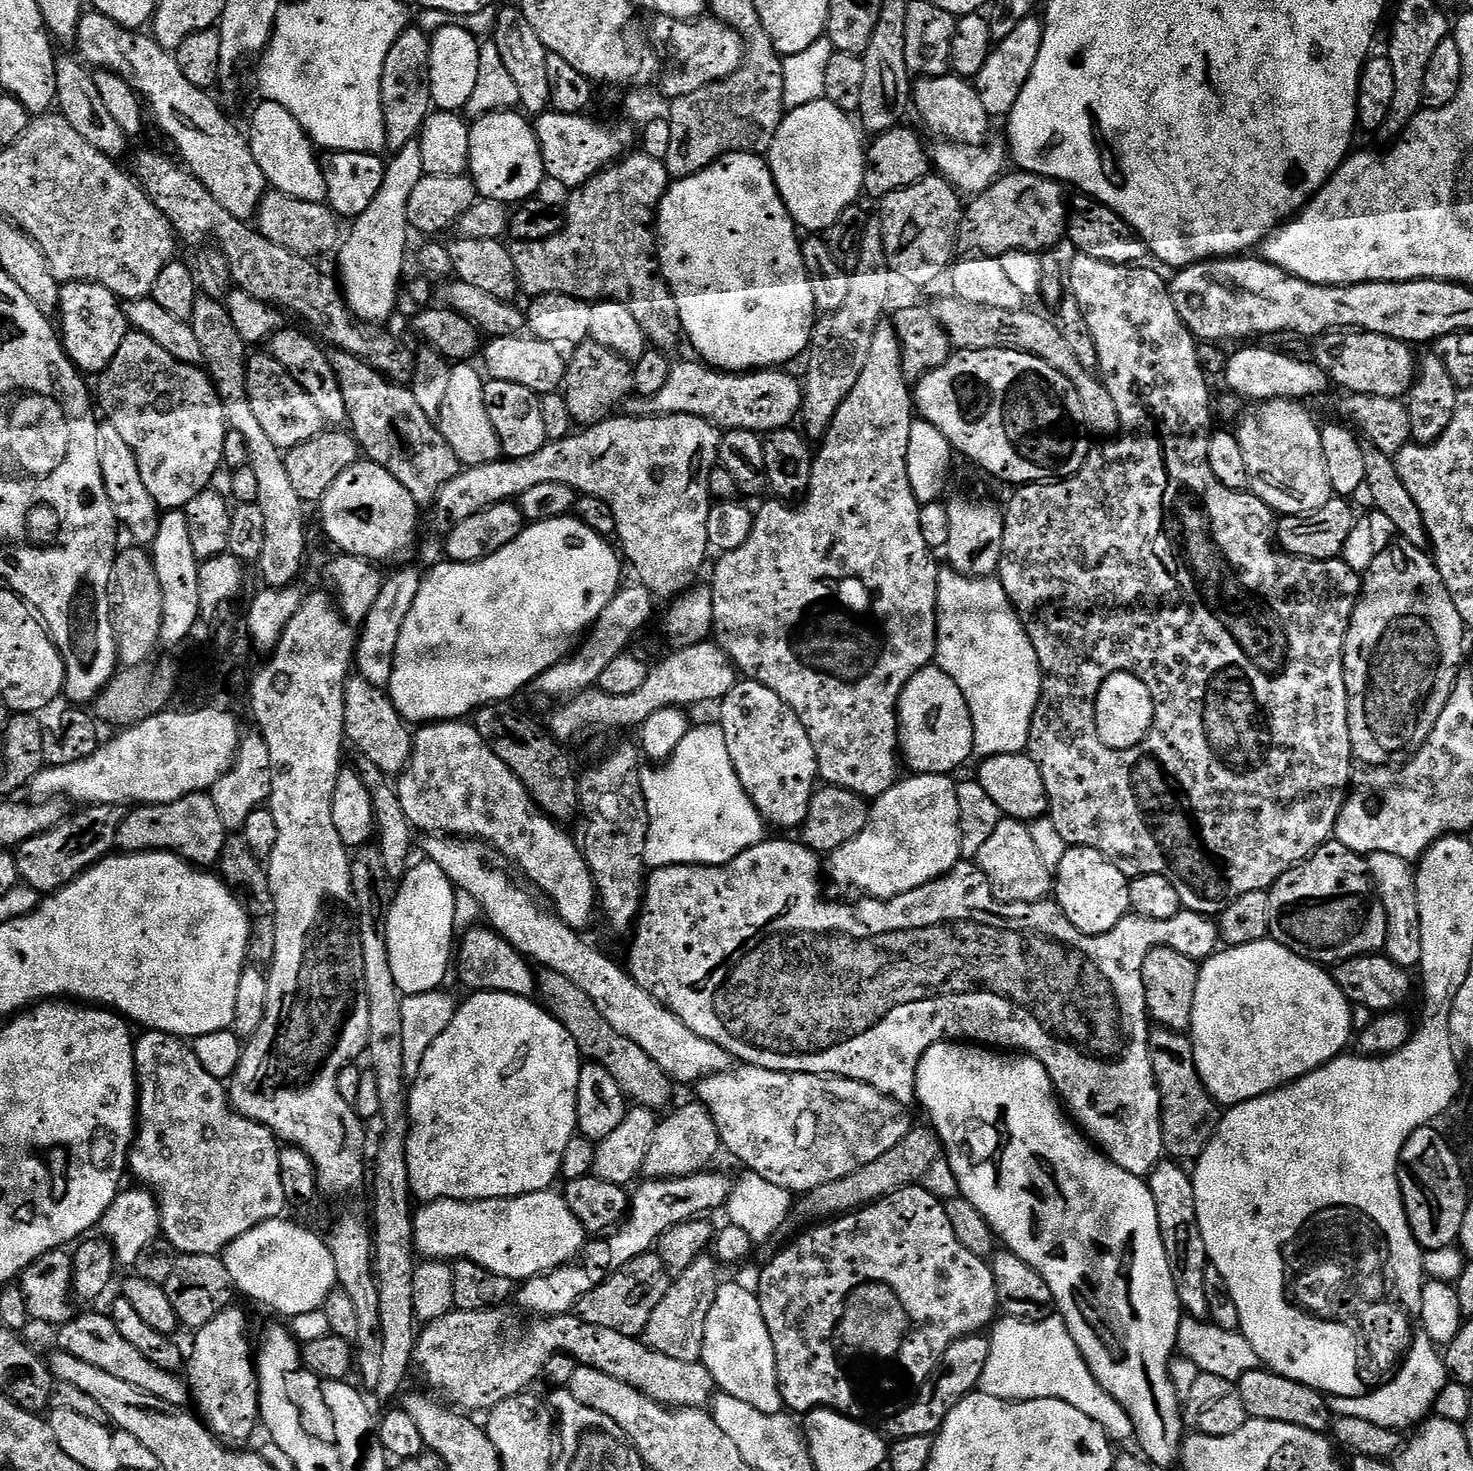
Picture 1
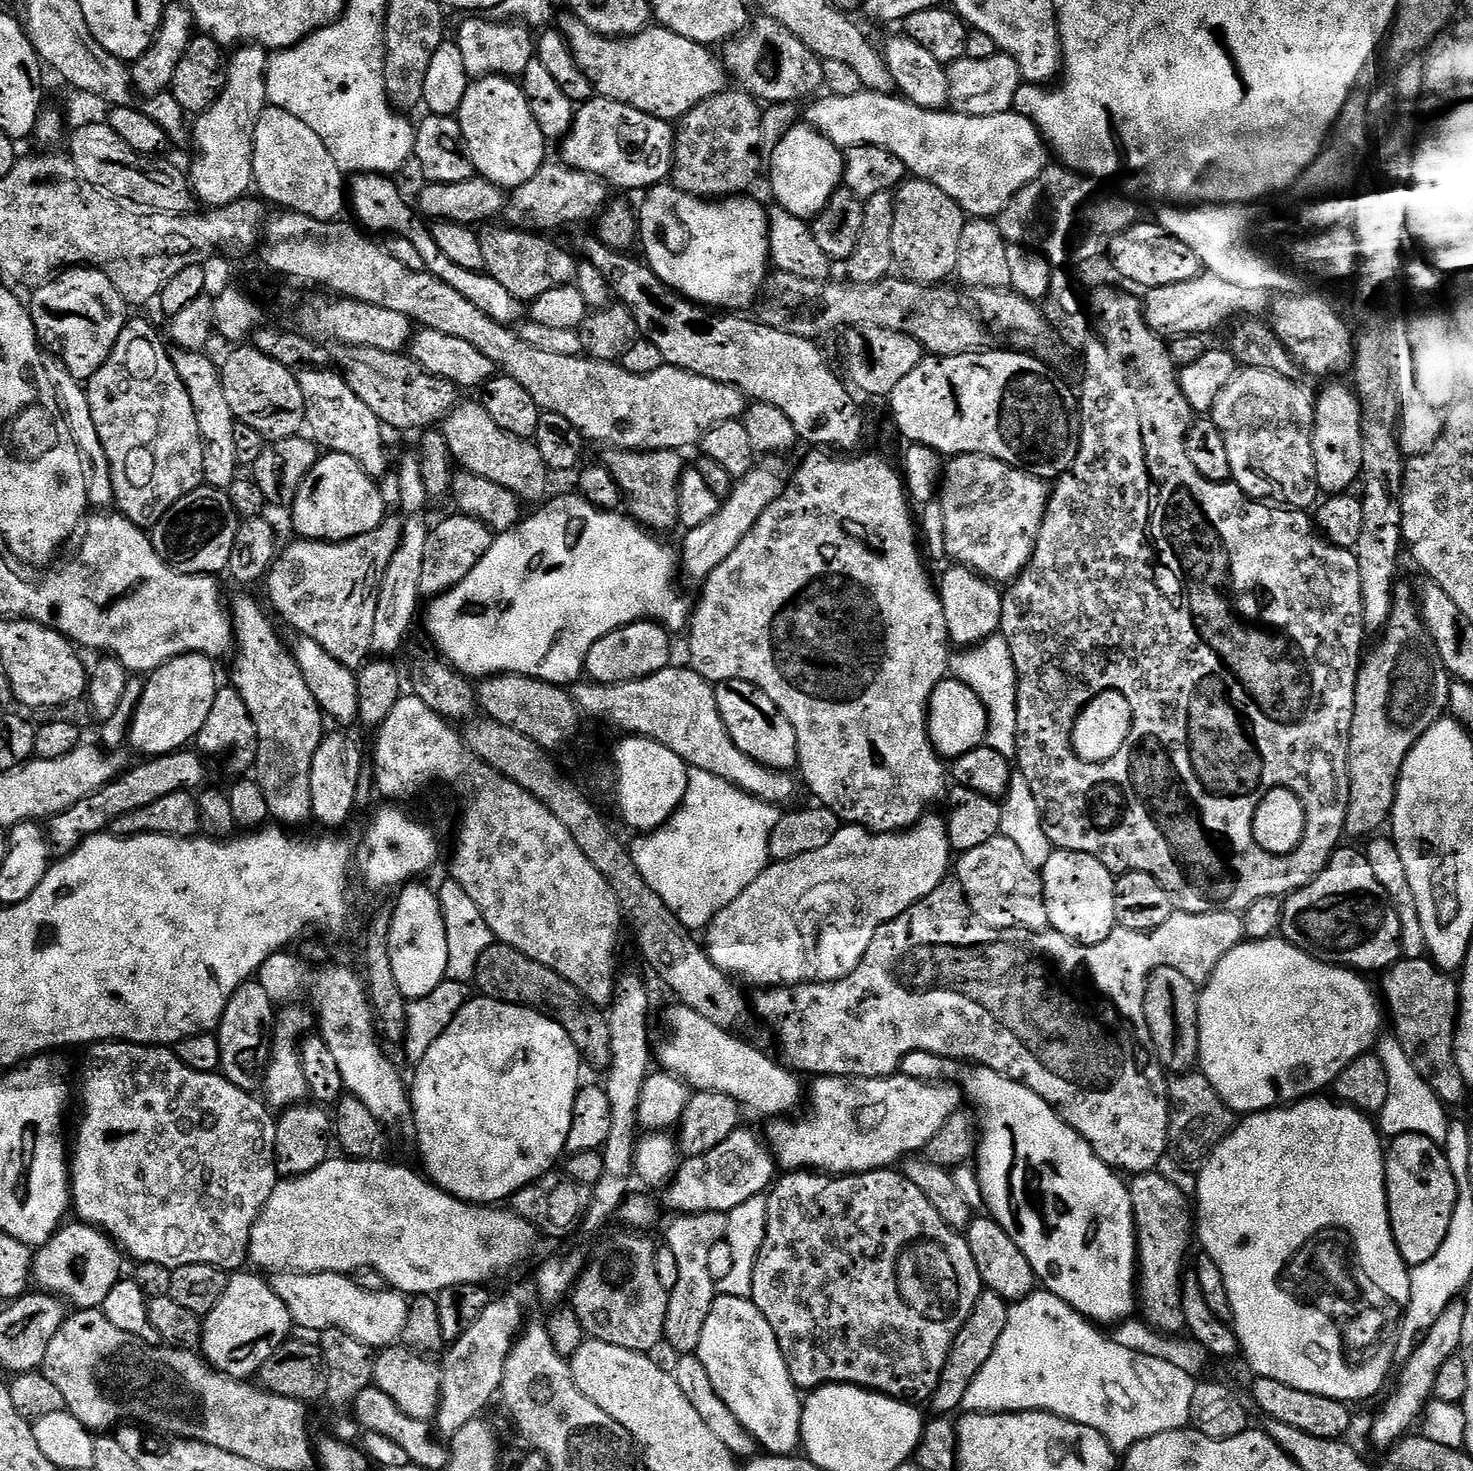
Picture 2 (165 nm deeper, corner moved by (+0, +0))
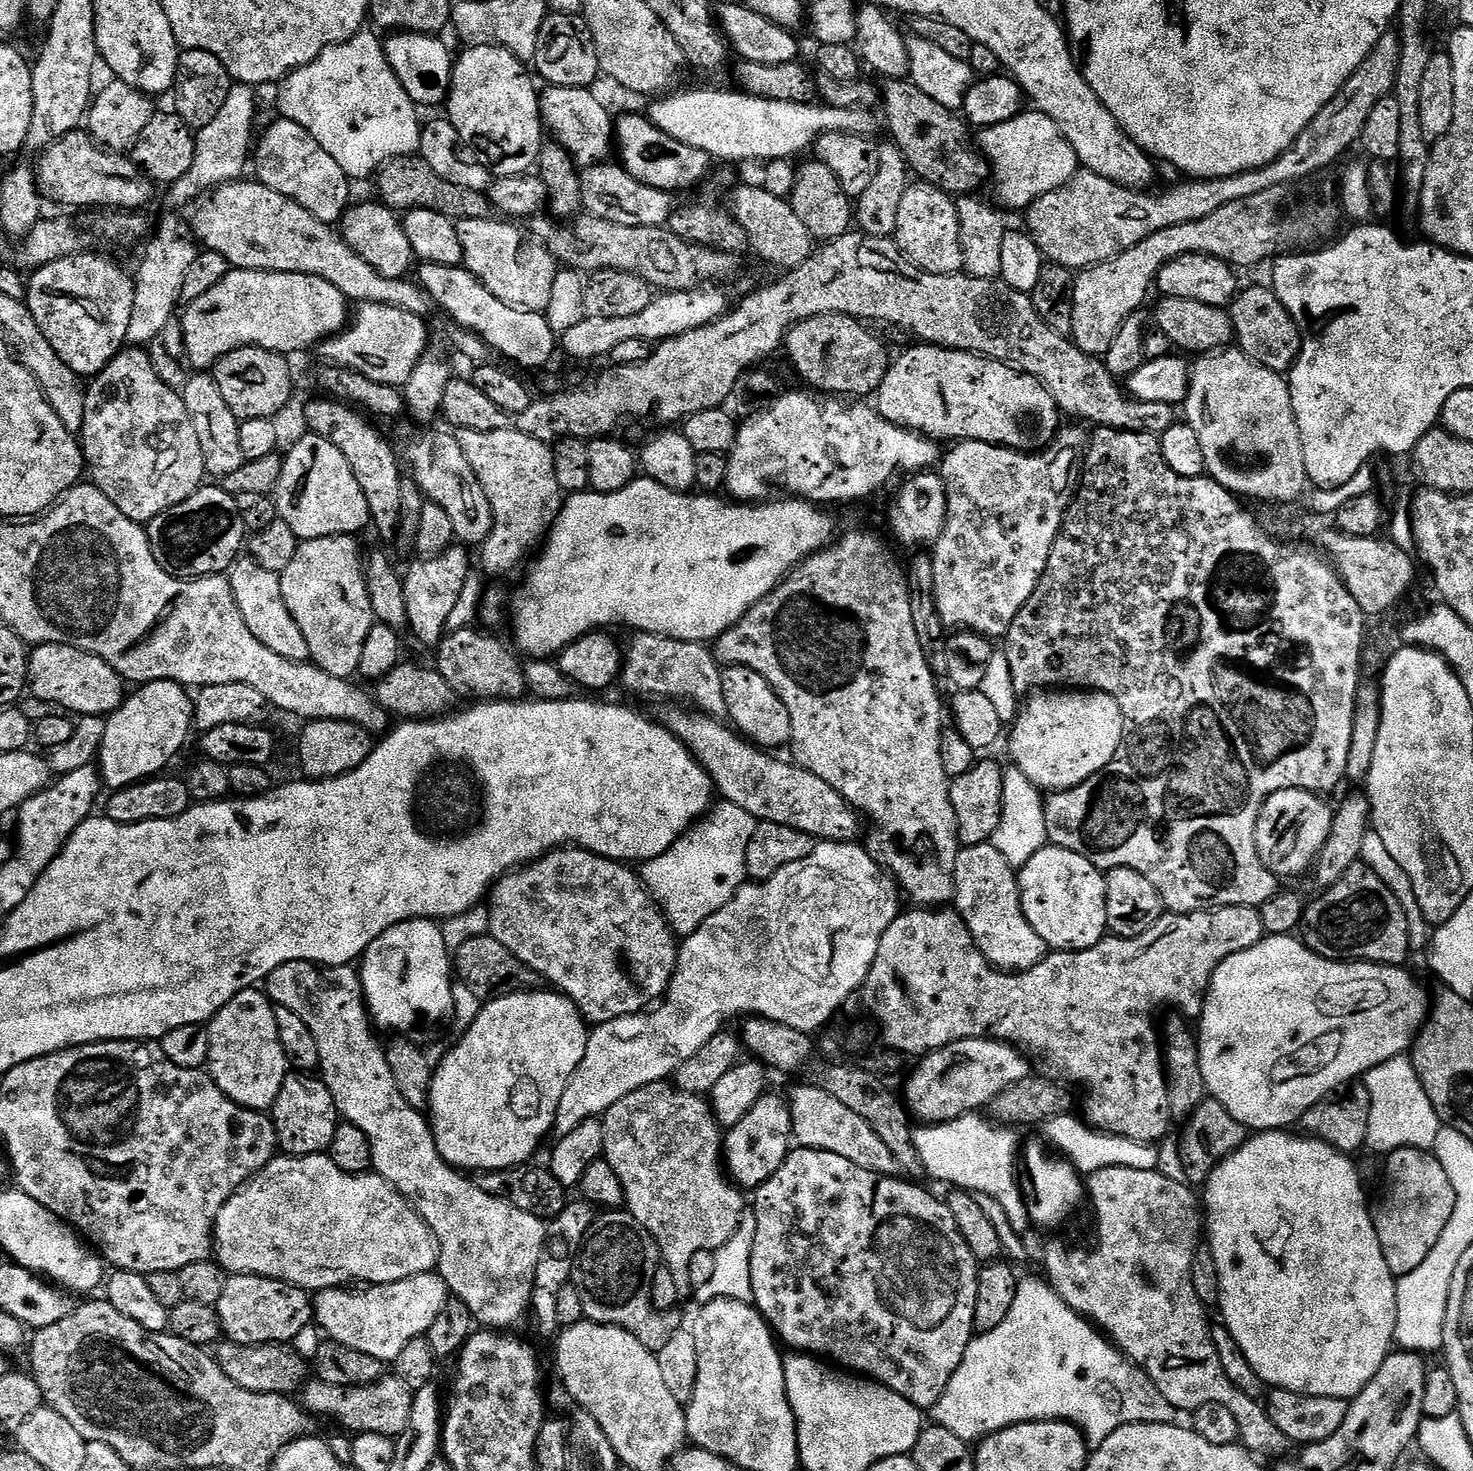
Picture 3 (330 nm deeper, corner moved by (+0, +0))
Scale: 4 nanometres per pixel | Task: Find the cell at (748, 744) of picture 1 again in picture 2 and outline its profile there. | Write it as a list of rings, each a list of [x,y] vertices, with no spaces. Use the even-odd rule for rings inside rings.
[[[727,680],[715,685],[718,714],[722,714],[722,722],[726,722],[726,730],[730,738],[734,738],[734,746],[742,750],[754,762],[767,768],[776,768],[787,772],[797,767],[798,738],[794,734],[794,726],[786,722],[786,714],[758,690],[758,686],[750,686],[750,682]]]

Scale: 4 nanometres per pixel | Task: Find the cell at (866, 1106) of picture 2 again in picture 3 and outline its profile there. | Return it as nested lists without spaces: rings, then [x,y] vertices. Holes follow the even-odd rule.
[[[959,1040],[950,1046],[939,1048],[937,1052],[927,1053],[917,1064],[920,1065],[913,1070],[908,1085],[902,1091],[902,1100],[907,1111],[925,1125],[944,1124],[948,1120],[957,1120],[960,1116],[979,1113],[980,1107],[983,1104],[984,1107],[991,1105],[992,1099],[1002,1094],[1006,1086],[1014,1086],[1014,1082],[1022,1082],[1022,1078],[1030,1075],[1028,1057],[1011,1044],[1003,1044],[1000,1040]]]

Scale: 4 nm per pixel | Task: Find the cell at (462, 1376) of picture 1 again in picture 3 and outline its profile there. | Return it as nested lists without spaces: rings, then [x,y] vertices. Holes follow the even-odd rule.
[[[385,1374],[373,1384],[357,1388],[334,1386],[325,1380],[312,1378],[303,1385],[303,1392],[303,1407],[311,1412],[313,1417],[325,1416],[326,1419],[349,1428],[349,1433],[369,1432],[396,1438],[408,1430],[414,1392],[406,1382],[402,1382],[394,1374]]]

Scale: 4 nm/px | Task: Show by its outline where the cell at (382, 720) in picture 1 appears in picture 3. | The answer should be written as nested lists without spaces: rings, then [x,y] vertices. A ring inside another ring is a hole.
[[[240,558],[232,565],[227,578],[232,587],[234,602],[238,602],[238,610],[242,610],[246,626],[250,626],[250,634],[254,634],[254,638],[258,638],[266,650],[274,650],[278,658],[292,660],[295,664],[305,663],[309,659],[308,643],[306,638],[302,638],[302,630],[298,630],[298,622],[294,622],[290,610],[286,610],[279,575],[270,570],[262,570],[262,566],[250,558]]]

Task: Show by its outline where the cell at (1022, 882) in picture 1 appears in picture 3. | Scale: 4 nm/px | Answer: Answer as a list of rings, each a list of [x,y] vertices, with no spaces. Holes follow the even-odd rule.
[[[990,842],[961,847],[956,859],[954,908],[966,922],[984,957],[998,969],[1029,972],[1050,951],[1048,944],[1034,934],[1034,926],[1026,922],[1026,914],[1022,914],[1017,869],[1012,868]]]

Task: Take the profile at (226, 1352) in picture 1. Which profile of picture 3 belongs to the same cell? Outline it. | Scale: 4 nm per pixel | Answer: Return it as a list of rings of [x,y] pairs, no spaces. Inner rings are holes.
[[[229,1275],[226,1287],[222,1290],[222,1298],[218,1298],[214,1307],[220,1319],[221,1333],[235,1344],[242,1346],[288,1344],[314,1320],[314,1300],[305,1289],[265,1276]]]

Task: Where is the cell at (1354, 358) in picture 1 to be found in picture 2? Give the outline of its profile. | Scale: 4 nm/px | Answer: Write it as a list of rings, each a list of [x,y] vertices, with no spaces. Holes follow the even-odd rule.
[[[1284,294],[1279,297],[1280,305],[1275,308],[1274,311],[1271,313],[1272,320],[1270,319],[1270,327],[1273,331],[1276,332],[1276,336],[1278,339],[1281,340],[1282,346],[1285,347],[1285,350],[1289,352],[1290,355],[1292,355],[1293,359],[1297,362],[1297,364],[1300,365],[1300,367],[1303,368],[1303,371],[1307,373],[1308,376],[1332,376],[1328,378],[1336,378],[1339,376],[1336,376],[1339,374],[1339,372],[1347,373],[1349,369],[1353,367],[1354,364],[1354,332],[1353,329],[1350,327],[1348,329],[1348,324],[1346,321],[1343,320],[1342,317],[1339,316],[1338,313],[1335,312],[1334,309],[1331,308],[1330,305],[1327,304],[1326,301],[1323,300],[1320,296],[1296,296],[1297,294]]]

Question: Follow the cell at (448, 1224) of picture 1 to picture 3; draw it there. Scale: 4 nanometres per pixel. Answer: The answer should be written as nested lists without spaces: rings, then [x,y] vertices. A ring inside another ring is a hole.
[[[327,1154],[318,1156],[285,1156],[277,1155],[271,1160],[265,1168],[245,1182],[238,1191],[236,1191],[224,1206],[218,1218],[214,1229],[214,1259],[225,1272],[237,1276],[265,1276],[281,1280],[287,1284],[293,1284],[299,1288],[315,1294],[324,1292],[327,1288],[339,1288],[341,1286],[351,1285],[351,1280],[361,1280],[361,1285],[371,1286],[373,1284],[389,1284],[390,1282],[402,1282],[406,1278],[414,1278],[418,1274],[426,1274],[433,1271],[438,1264],[438,1249],[434,1234],[429,1230],[428,1225],[416,1209],[396,1191],[385,1182],[381,1176],[375,1174],[365,1174],[355,1176],[346,1174],[334,1166],[334,1162]]]

